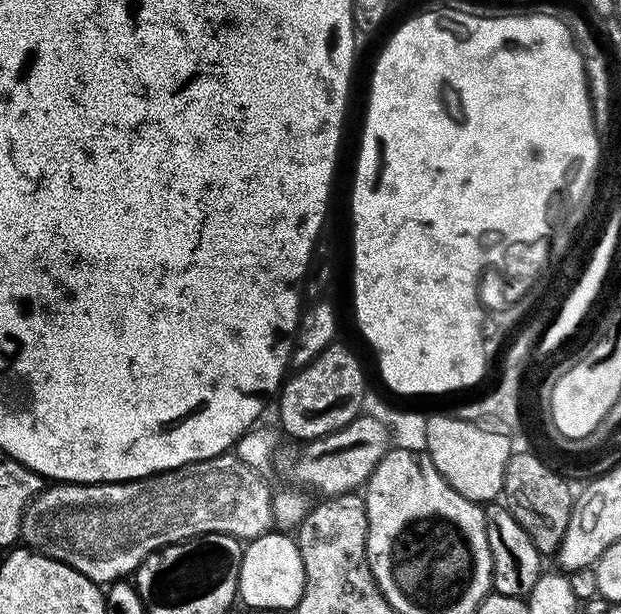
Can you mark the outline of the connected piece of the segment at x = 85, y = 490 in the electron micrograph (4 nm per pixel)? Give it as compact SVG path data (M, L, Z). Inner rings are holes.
M236 454L217 455L204 461L189 463L159 475L129 479L126 483L60 483L43 486L42 492L26 506L20 539L31 551L47 555L88 577L99 585L125 580L153 551L161 551L173 543L198 539L201 535L230 535L249 541L265 535L275 526L274 495L263 477L238 459Z

